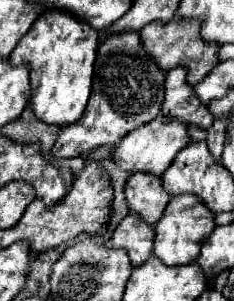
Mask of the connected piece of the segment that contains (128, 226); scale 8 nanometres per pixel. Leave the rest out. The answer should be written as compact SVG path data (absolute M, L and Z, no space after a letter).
M130 212L114 230L110 244L114 248L128 250L134 266L146 262L154 250L154 226L142 222L140 214Z

